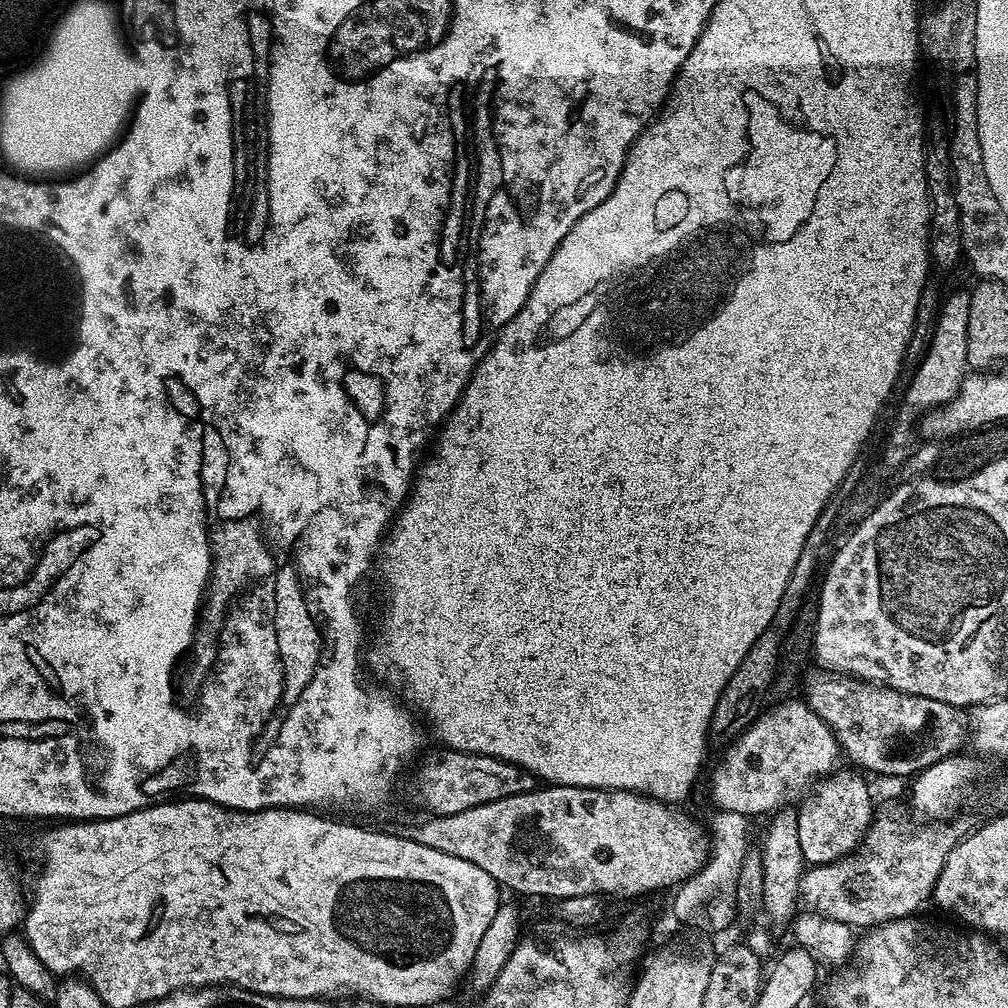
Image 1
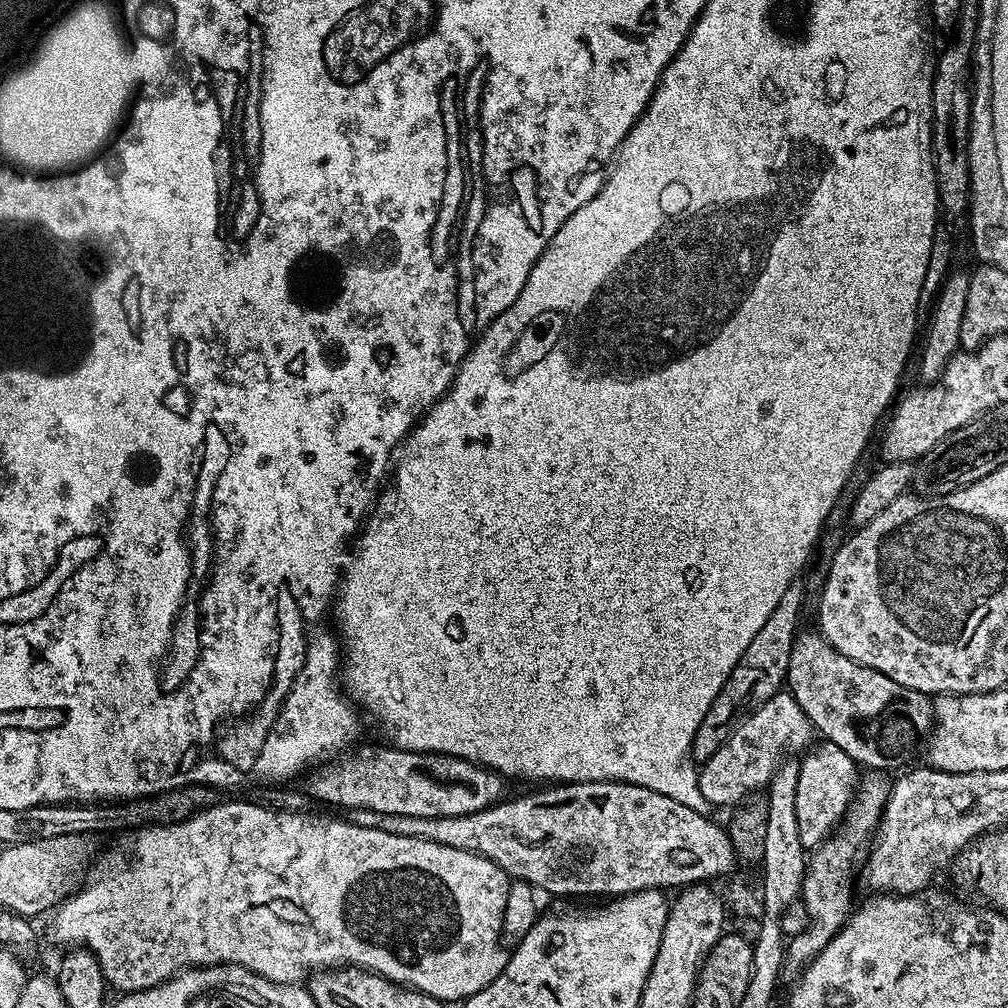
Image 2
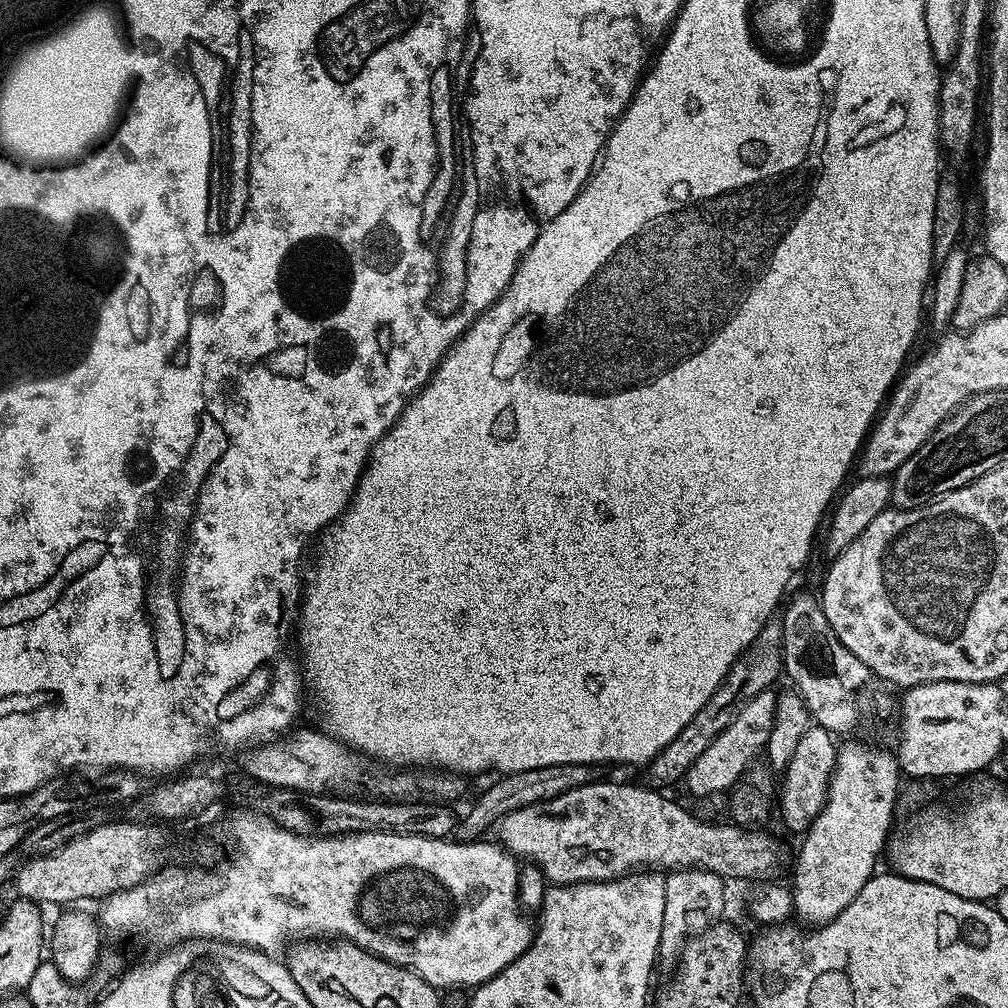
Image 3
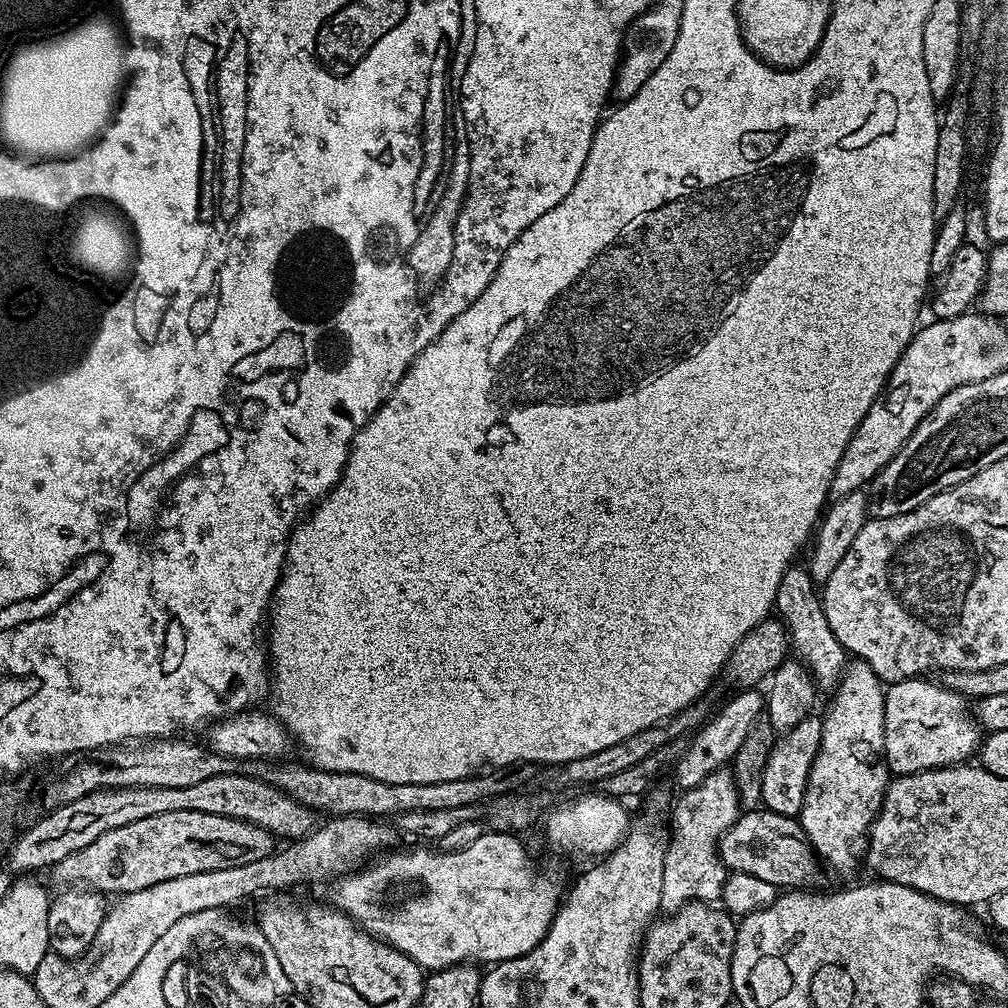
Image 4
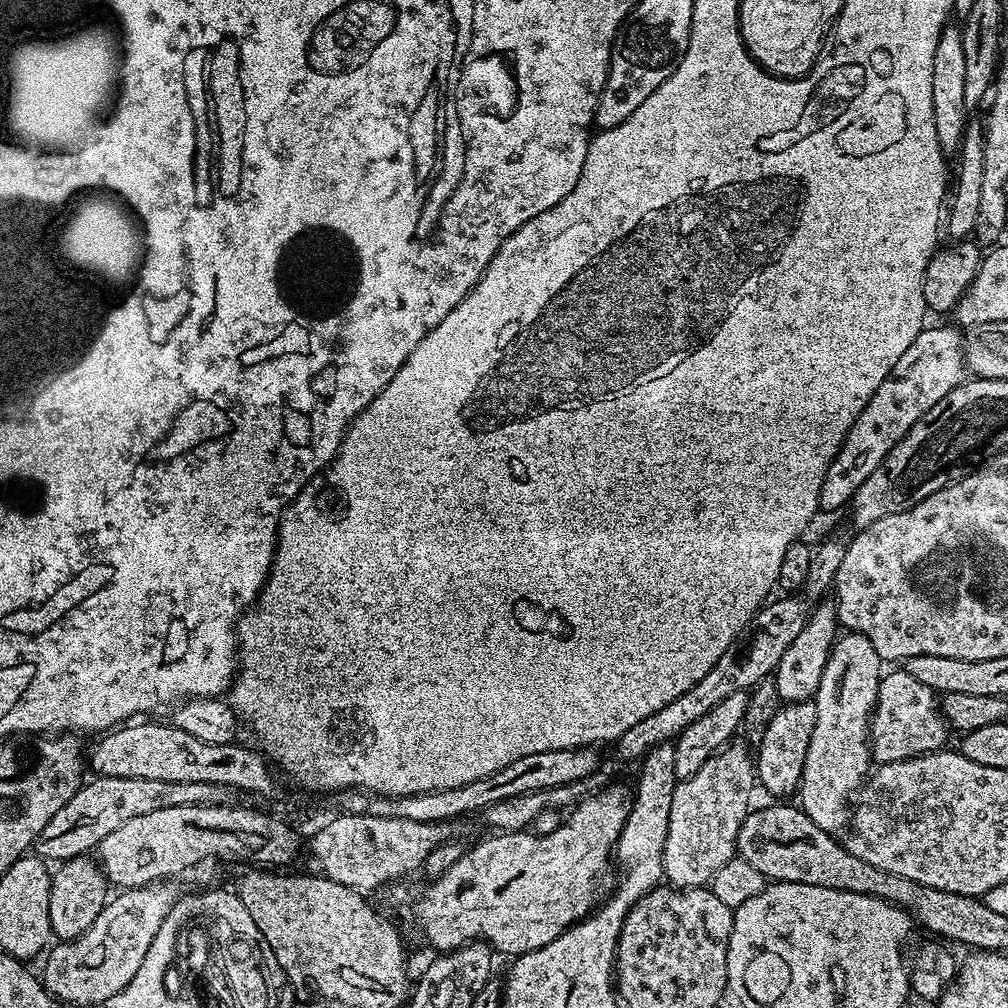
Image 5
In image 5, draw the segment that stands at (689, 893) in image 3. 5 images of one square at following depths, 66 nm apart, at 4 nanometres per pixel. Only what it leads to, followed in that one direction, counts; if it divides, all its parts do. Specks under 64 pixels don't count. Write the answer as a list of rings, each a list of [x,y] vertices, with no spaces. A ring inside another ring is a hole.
[[[744,742],[729,743],[711,756],[692,776],[685,776],[677,783],[670,802],[670,822],[664,843],[663,879],[673,888],[703,888],[716,871],[722,869],[737,855],[736,839],[742,822],[748,817],[752,800],[752,784],[757,783],[754,756]]]

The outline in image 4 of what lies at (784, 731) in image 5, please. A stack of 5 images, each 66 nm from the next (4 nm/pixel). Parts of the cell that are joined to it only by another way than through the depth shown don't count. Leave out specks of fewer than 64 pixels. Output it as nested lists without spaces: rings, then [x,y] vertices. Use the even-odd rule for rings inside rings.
[[[811,714],[802,718],[796,726],[775,741],[761,780],[762,804],[767,811],[793,816],[802,808],[808,776],[816,755],[820,752],[822,732],[823,719],[819,715]]]

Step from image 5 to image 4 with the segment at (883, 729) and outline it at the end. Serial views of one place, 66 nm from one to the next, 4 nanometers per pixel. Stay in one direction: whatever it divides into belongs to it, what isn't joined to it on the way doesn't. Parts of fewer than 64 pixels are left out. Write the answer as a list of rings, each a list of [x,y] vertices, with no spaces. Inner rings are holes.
[[[928,679],[889,683],[884,694],[885,746],[882,756],[896,776],[971,761],[980,747],[982,732],[970,711],[969,701],[935,679]]]

